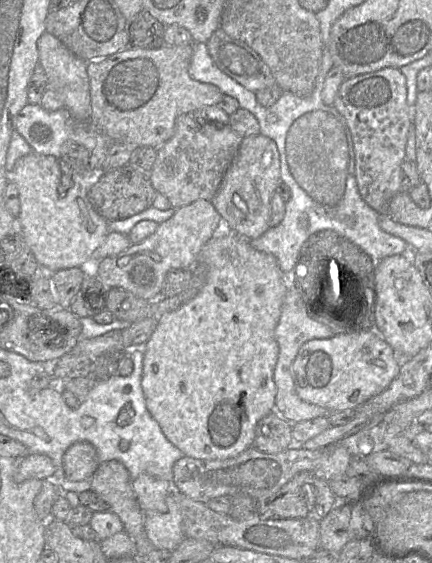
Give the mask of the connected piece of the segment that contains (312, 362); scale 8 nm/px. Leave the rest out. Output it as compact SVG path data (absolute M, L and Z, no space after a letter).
M352 329L331 338L312 339L305 342L291 365L291 373L299 397L331 413L356 409L384 391L400 373L402 360L375 329Z

